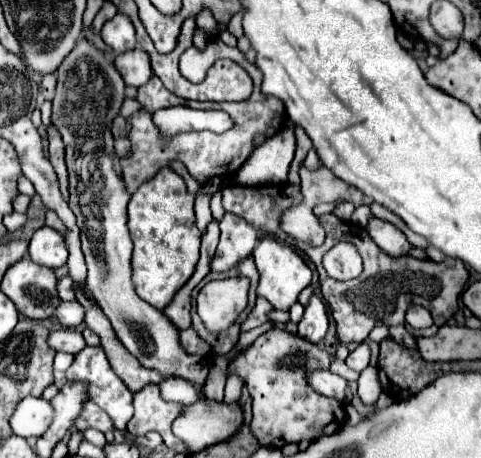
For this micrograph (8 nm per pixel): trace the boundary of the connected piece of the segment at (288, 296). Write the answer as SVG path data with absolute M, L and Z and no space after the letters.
M265 236L257 242L255 250L253 250L253 258L259 270L259 286L257 286L257 296L267 298L275 310L289 310L295 302L299 292L311 282L311 270L305 264L305 260L293 250L283 246L281 242L277 242L271 236Z

